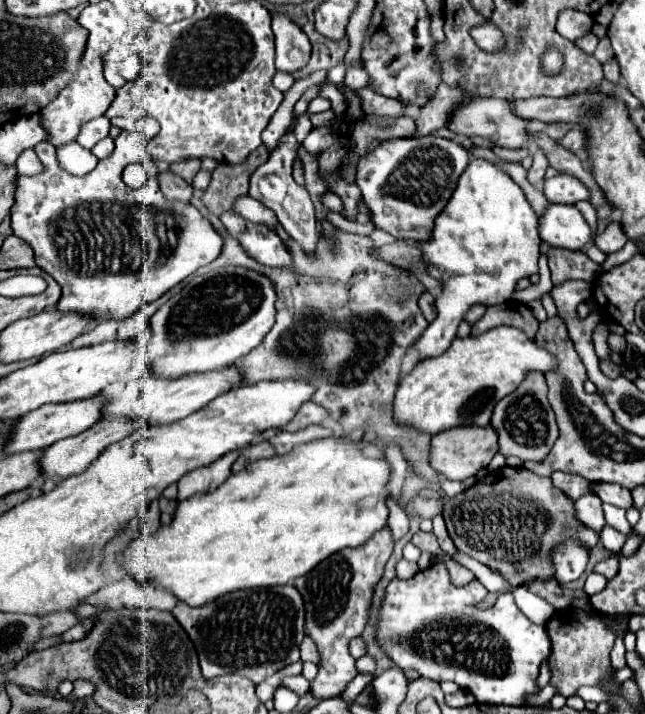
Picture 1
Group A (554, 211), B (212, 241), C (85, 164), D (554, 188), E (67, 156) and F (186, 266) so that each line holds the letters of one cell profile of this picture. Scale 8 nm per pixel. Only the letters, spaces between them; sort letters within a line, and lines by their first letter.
A
B F
C E
D

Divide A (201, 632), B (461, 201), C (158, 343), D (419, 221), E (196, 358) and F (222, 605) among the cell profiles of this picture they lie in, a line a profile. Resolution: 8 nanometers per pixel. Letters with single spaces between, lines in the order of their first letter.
A F
B
C E
D

